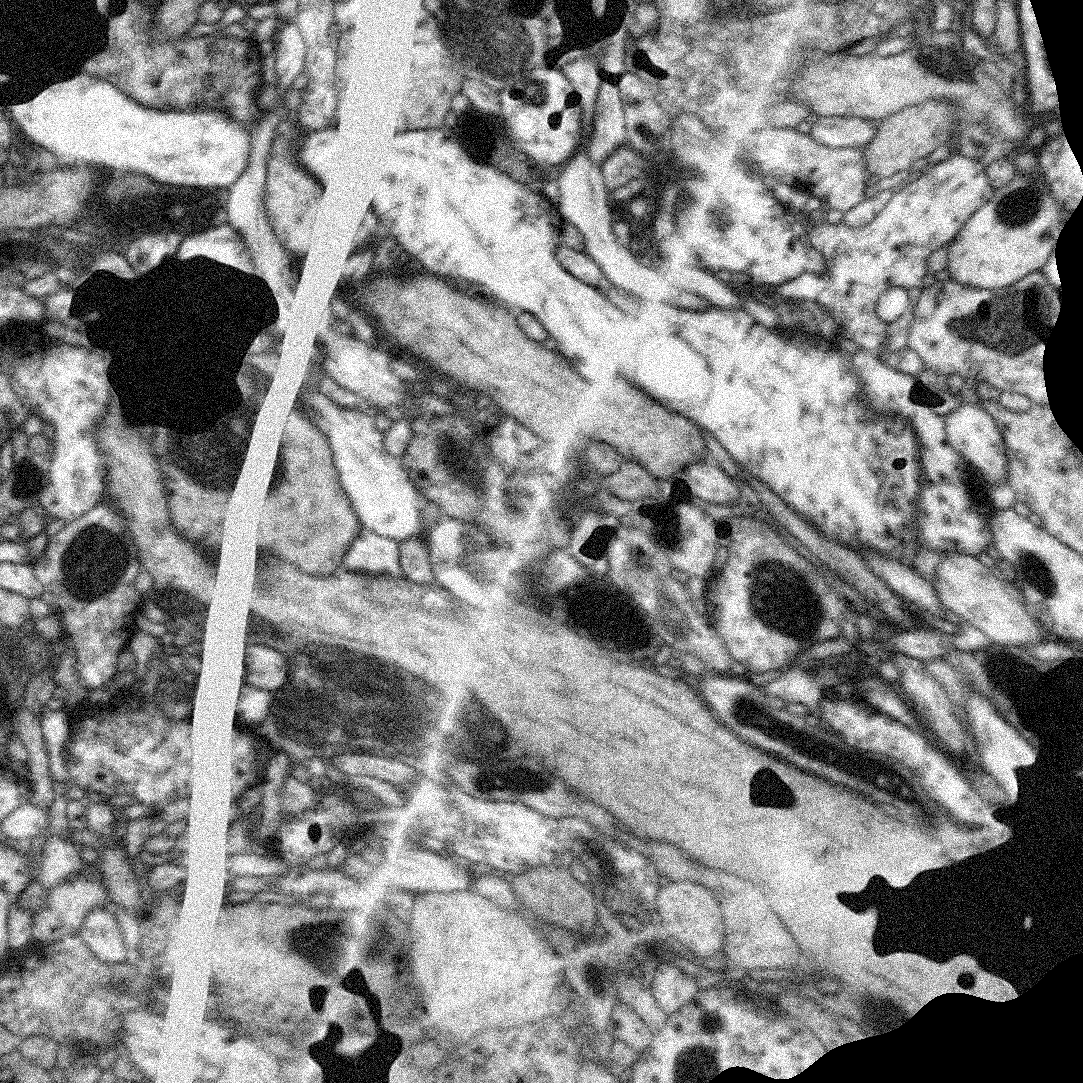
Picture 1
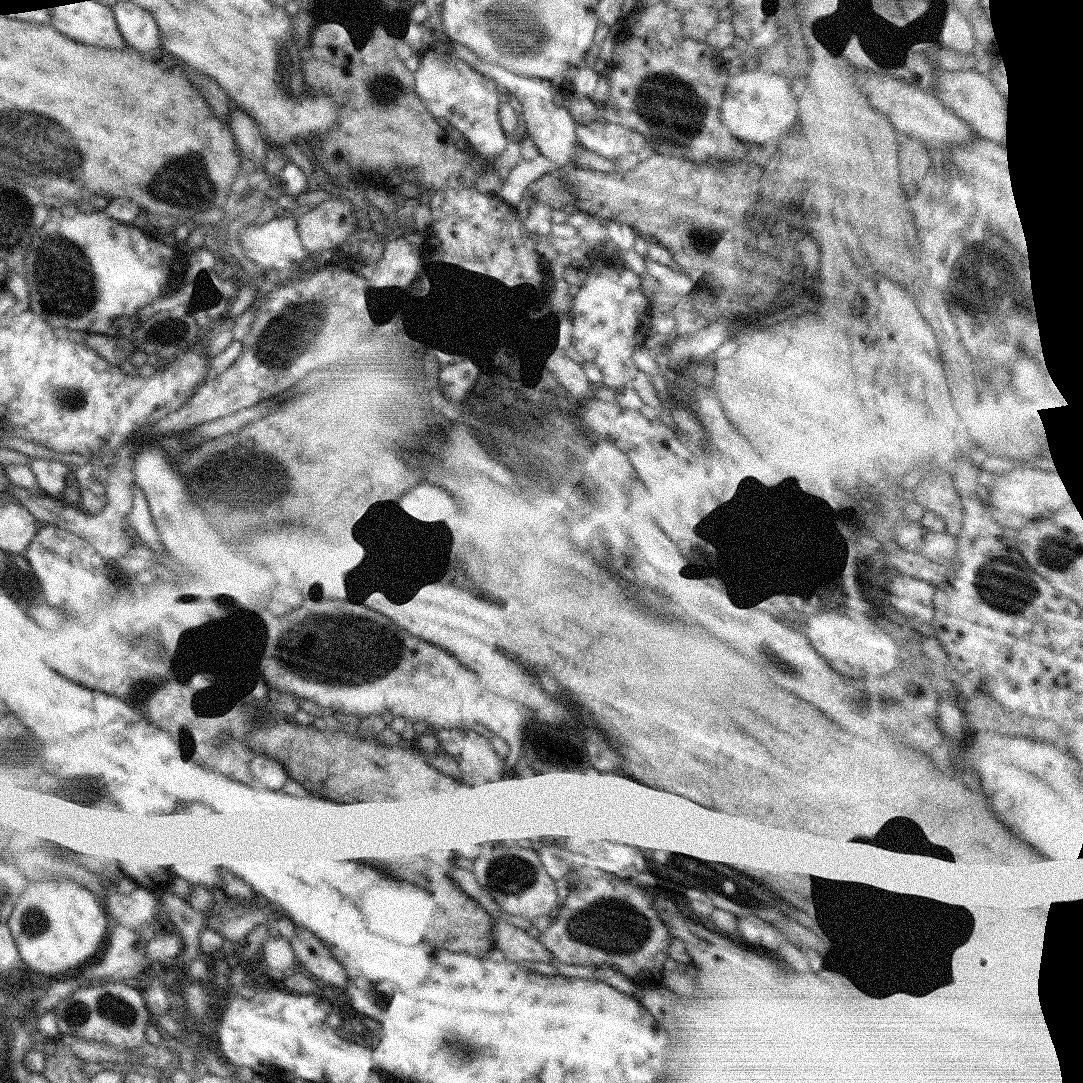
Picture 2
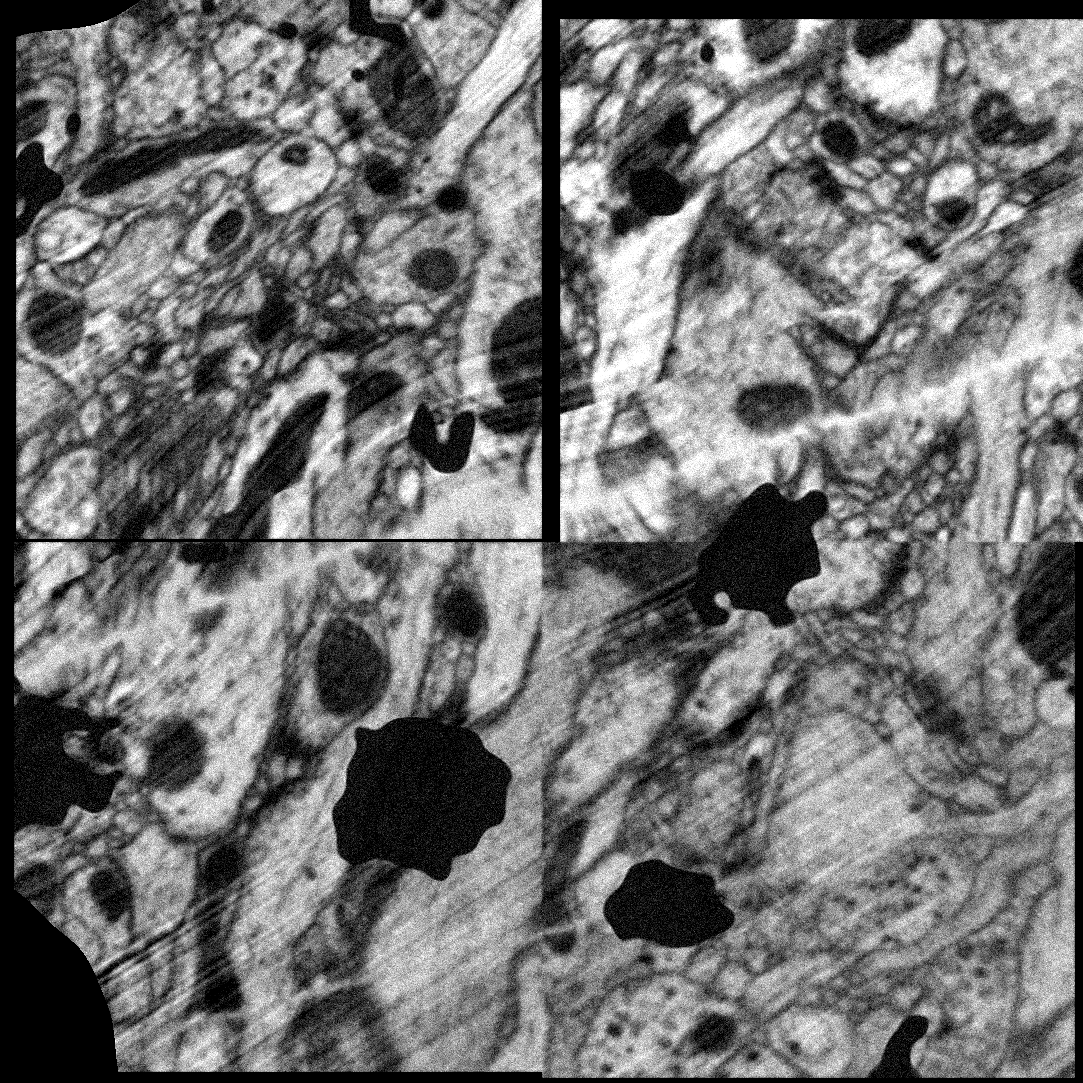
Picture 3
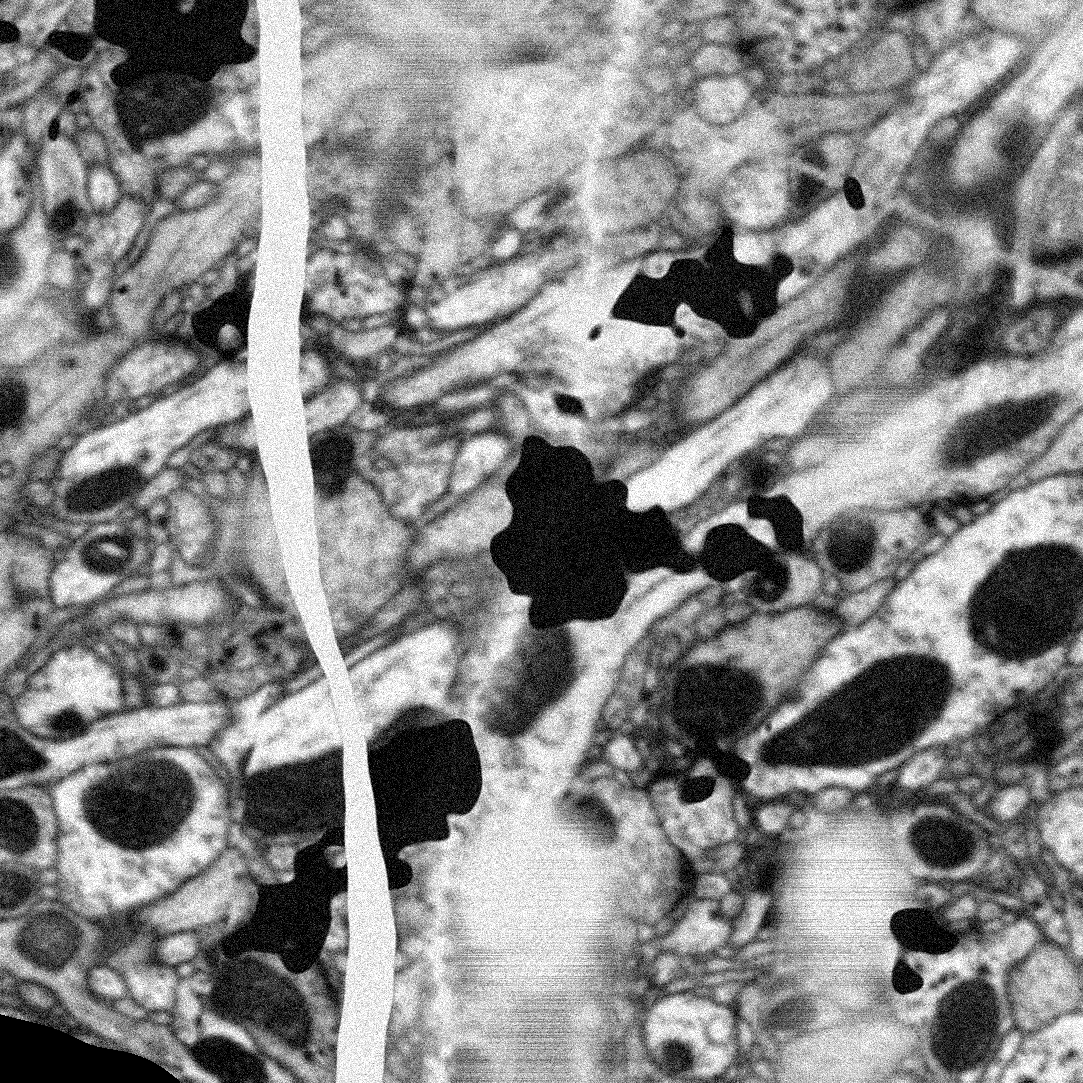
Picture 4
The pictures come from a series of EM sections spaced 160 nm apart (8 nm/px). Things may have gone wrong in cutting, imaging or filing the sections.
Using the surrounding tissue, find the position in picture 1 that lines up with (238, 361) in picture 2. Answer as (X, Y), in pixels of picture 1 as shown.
(95, 512)

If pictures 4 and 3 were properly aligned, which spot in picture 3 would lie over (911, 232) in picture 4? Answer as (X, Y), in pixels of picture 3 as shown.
(468, 936)

